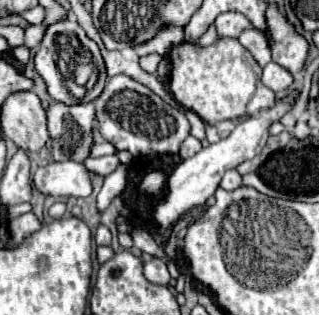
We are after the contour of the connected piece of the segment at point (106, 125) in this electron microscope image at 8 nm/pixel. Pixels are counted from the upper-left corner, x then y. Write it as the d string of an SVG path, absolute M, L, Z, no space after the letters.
M124 74L108 80L102 98L96 102L96 120L100 122L100 134L108 142L134 156L178 154L182 142L190 136L190 122L184 112L172 108L152 90Z

